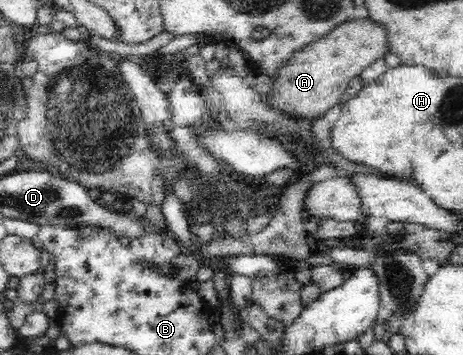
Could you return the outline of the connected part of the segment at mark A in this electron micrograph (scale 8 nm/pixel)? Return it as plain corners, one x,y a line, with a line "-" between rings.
369,18
349,20
287,56
279,71
270,77
273,86
268,97
262,95
263,102
295,122
314,122
324,118
328,110
339,104
353,79
377,59
384,59
389,52
385,29

